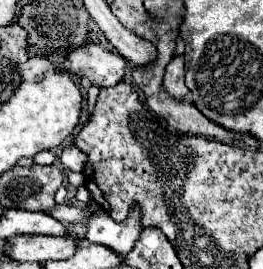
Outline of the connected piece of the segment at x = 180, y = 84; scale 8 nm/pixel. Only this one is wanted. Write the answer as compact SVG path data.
M172 57L172 61L166 65L164 89L170 97L186 99L188 87L184 85L184 59L182 57Z

